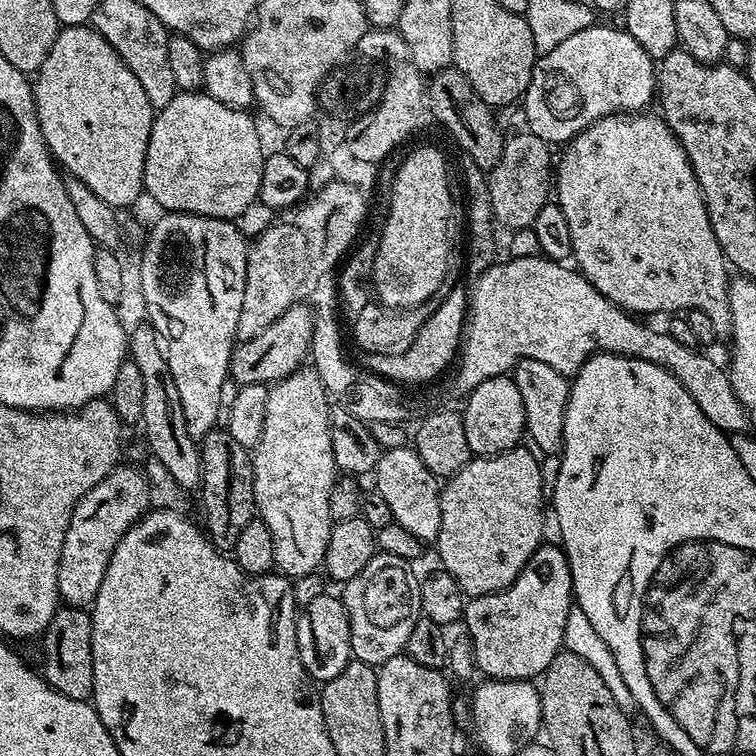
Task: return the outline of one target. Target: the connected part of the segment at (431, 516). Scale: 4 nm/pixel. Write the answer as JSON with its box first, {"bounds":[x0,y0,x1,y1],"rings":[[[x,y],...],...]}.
{"bounds":[374,446,442,542],"rings":[[[405,446],[381,451],[374,479],[376,479],[375,491],[380,492],[382,498],[386,498],[393,521],[405,530],[410,530],[410,534],[414,534],[414,538],[418,538],[422,542],[435,542],[442,522],[440,513],[442,484],[438,477],[430,474],[430,470],[426,470],[426,462],[422,462],[422,458],[418,458],[415,447]]]}

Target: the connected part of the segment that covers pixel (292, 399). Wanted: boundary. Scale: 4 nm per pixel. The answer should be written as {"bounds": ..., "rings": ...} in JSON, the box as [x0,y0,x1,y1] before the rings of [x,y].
{"bounds":[252,366,338,578],"rings":[[[302,366],[269,387],[262,434],[252,452],[252,473],[256,511],[259,519],[266,522],[270,538],[274,538],[275,567],[289,578],[317,571],[323,565],[326,542],[330,542],[330,530],[334,523],[330,514],[330,490],[338,479],[338,469],[332,453],[330,397],[315,367]]]}

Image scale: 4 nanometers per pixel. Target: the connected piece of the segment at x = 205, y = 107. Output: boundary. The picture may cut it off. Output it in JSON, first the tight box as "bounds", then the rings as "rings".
{"bounds":[144,90,266,221],"rings":[[[203,90],[177,91],[176,97],[155,113],[152,122],[144,163],[144,192],[152,195],[164,212],[189,212],[231,221],[241,217],[247,207],[257,203],[266,155],[259,144],[257,121],[248,115],[245,109],[226,106]]]}

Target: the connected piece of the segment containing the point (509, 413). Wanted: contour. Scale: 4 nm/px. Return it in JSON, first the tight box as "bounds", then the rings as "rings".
{"bounds":[462,375,526,457],"rings":[[[511,375],[486,378],[486,382],[471,389],[467,396],[462,415],[473,457],[496,456],[521,443],[521,437],[526,432],[526,410],[522,406],[522,394],[518,394],[518,386]]]}

